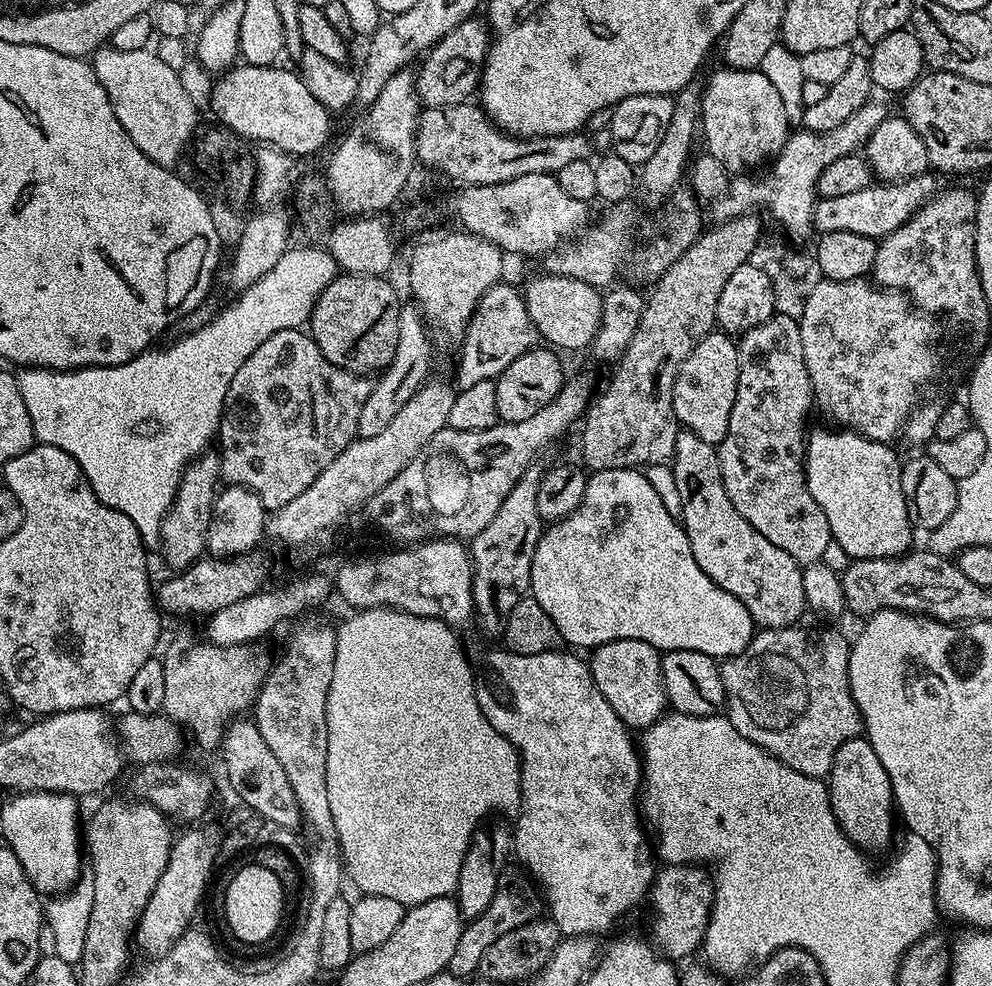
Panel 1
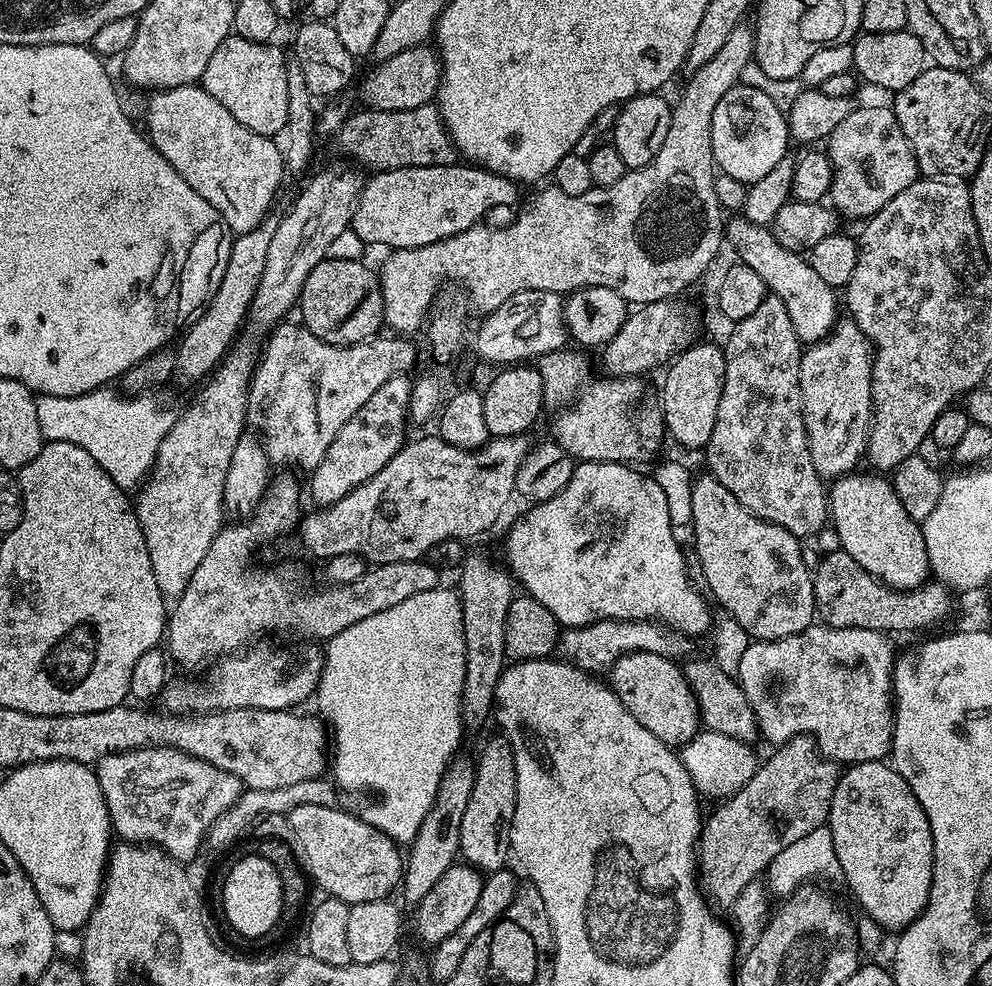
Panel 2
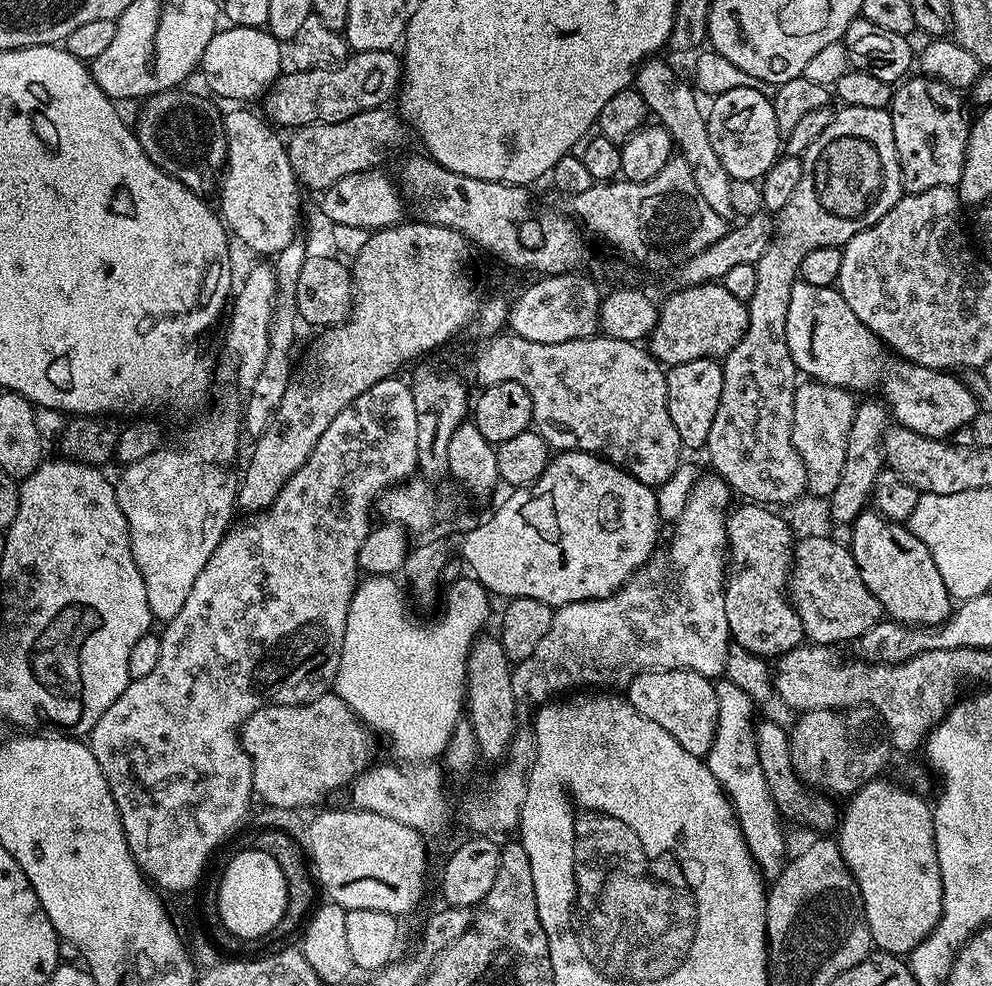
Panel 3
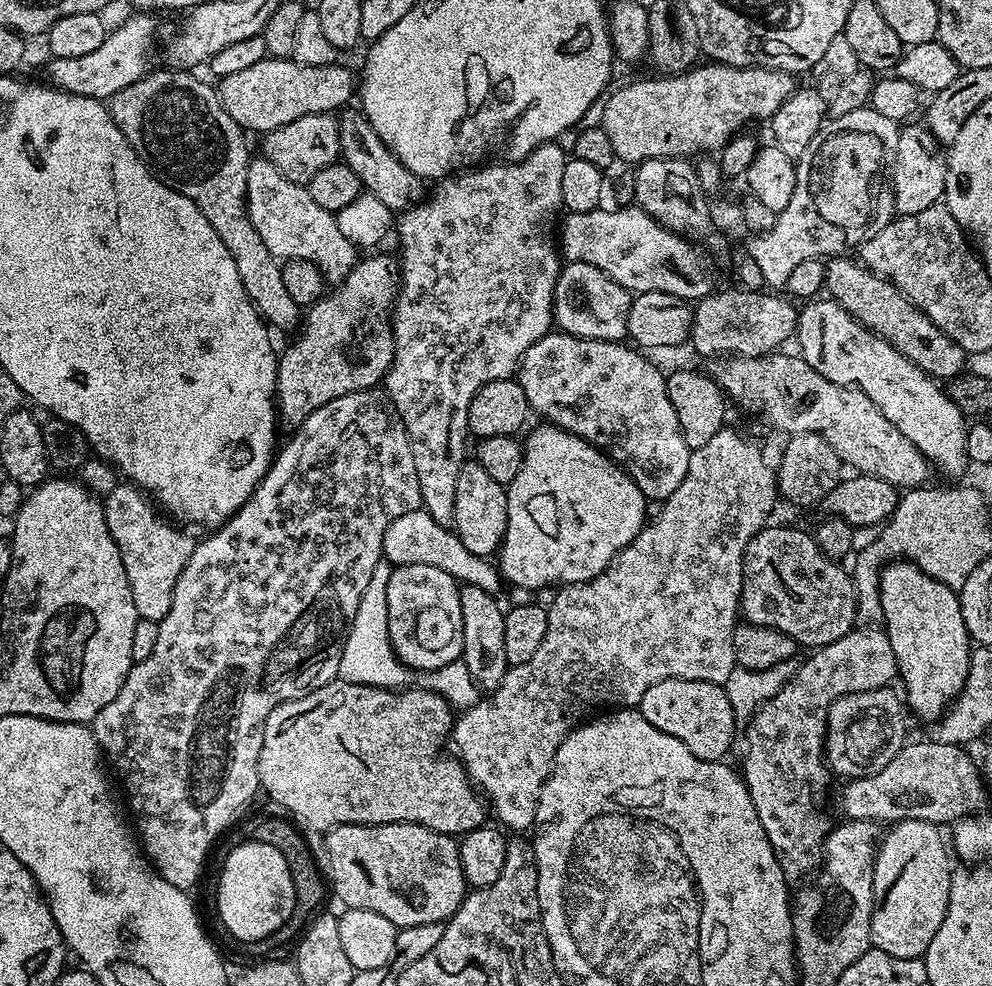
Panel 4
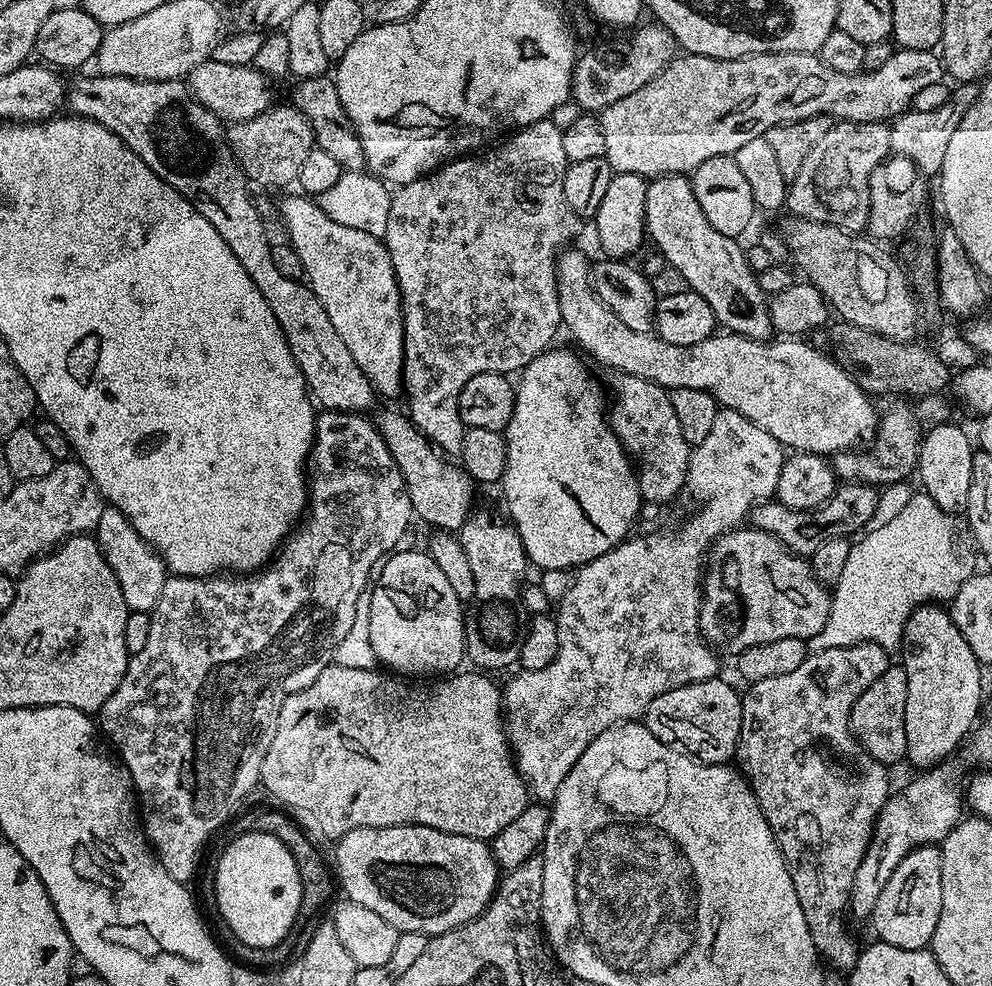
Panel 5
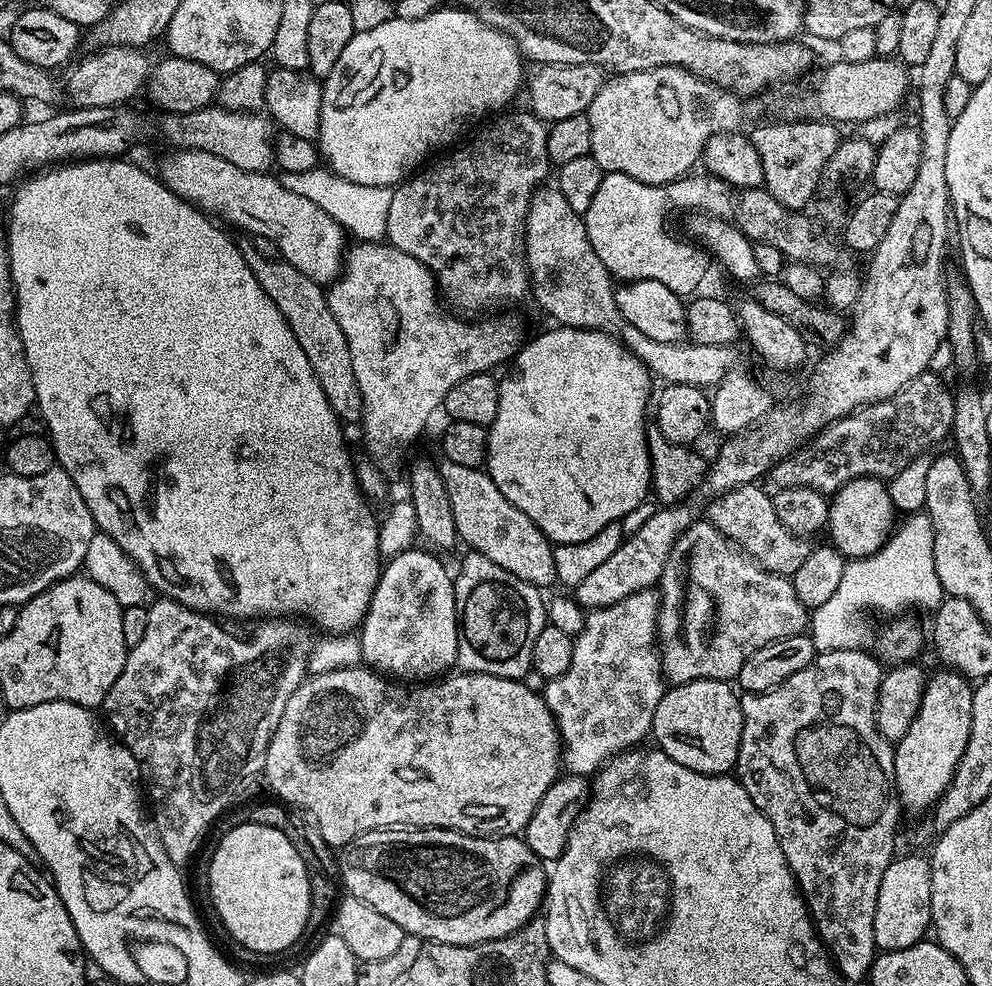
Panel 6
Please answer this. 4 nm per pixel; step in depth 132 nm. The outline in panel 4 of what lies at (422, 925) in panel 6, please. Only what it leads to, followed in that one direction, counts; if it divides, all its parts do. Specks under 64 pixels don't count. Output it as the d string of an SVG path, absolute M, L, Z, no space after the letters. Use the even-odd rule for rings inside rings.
M340 824L331 828L323 840L324 852L328 855L326 876L331 891L332 888L336 891L344 908L374 910L390 918L397 929L402 929L422 922L446 922L464 901L466 881L460 861L460 846L453 837L421 824Z

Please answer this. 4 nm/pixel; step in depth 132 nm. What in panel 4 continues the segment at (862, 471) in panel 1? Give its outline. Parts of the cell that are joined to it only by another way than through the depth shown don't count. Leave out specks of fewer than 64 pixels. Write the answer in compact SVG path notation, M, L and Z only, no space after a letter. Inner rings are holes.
M899 559L881 569L882 627L888 633L899 679L908 691L906 704L920 720L935 722L964 688L973 645L962 622L957 589L946 586L916 564Z

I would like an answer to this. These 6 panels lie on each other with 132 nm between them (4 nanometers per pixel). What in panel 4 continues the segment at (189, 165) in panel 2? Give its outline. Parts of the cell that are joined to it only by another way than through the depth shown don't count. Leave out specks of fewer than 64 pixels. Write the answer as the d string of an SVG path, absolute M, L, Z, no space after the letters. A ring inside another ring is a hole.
M263 158L253 159L248 166L248 213L250 222L254 222L254 230L258 230L262 242L266 242L266 250L270 250L272 256L281 261L306 259L312 262L329 285L339 286L356 265L358 249L350 242L350 238L342 235L342 230L338 230L335 215L322 210L322 206L310 198L305 185L290 182L290 178L286 178L270 161Z

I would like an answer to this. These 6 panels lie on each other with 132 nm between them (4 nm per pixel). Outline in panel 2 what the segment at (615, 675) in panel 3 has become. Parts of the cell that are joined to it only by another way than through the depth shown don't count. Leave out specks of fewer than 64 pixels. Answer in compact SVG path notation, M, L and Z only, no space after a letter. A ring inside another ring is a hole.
M599 620L581 628L570 628L560 633L558 652L567 663L581 668L583 672L604 674L611 669L614 661L627 652L649 652L650 654L676 654L680 648L679 635L662 630L656 622L643 620ZM664 631L664 632L660 632ZM672 635L672 636L671 636ZM677 636L677 637L676 637ZM604 672L604 673L600 673Z

